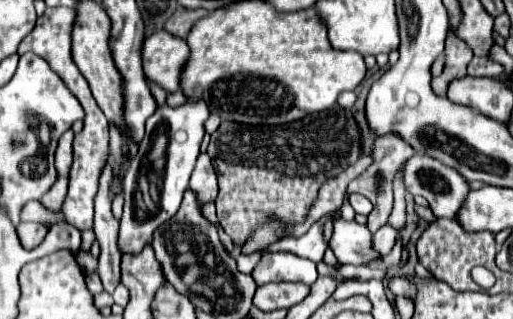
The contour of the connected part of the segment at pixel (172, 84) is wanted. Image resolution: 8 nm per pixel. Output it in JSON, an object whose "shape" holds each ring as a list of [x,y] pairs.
{"shape":[[[158,30],[146,36],[142,48],[144,76],[160,84],[166,92],[180,90],[180,76],[190,58],[190,48],[184,38]]]}

